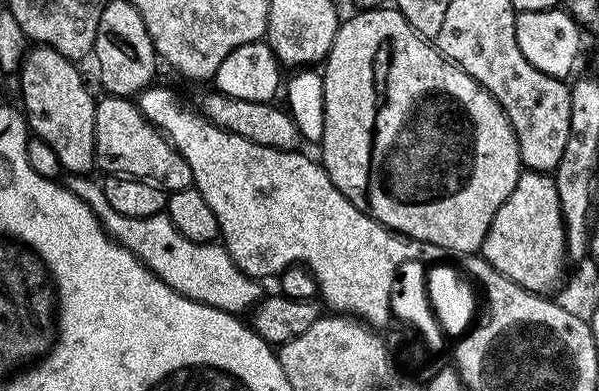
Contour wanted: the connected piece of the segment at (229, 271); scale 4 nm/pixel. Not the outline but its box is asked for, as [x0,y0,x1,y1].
[64,175,264,315]

